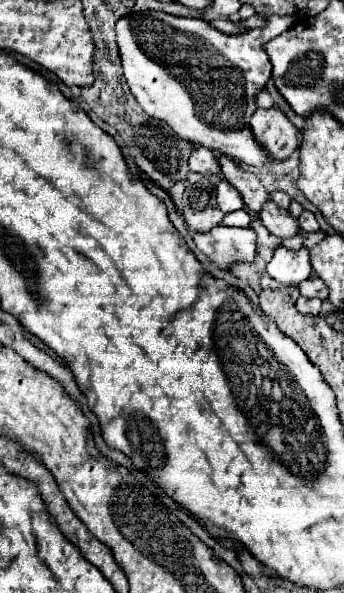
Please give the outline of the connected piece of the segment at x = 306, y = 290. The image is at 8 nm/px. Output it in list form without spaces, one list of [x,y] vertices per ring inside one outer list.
[[[312,275],[312,277],[306,279],[304,283],[300,283],[298,289],[300,289],[300,295],[302,295],[302,297],[308,297],[308,299],[312,299],[312,297],[326,299],[326,297],[328,297],[328,287],[326,287],[324,281],[322,281],[320,277],[316,277],[316,275]]]

